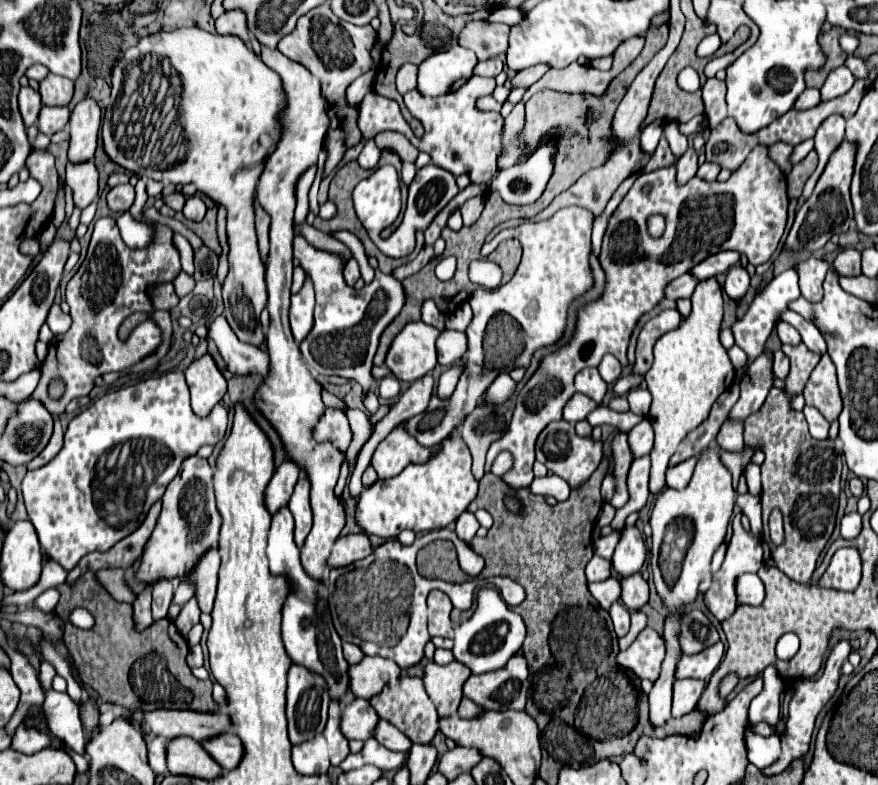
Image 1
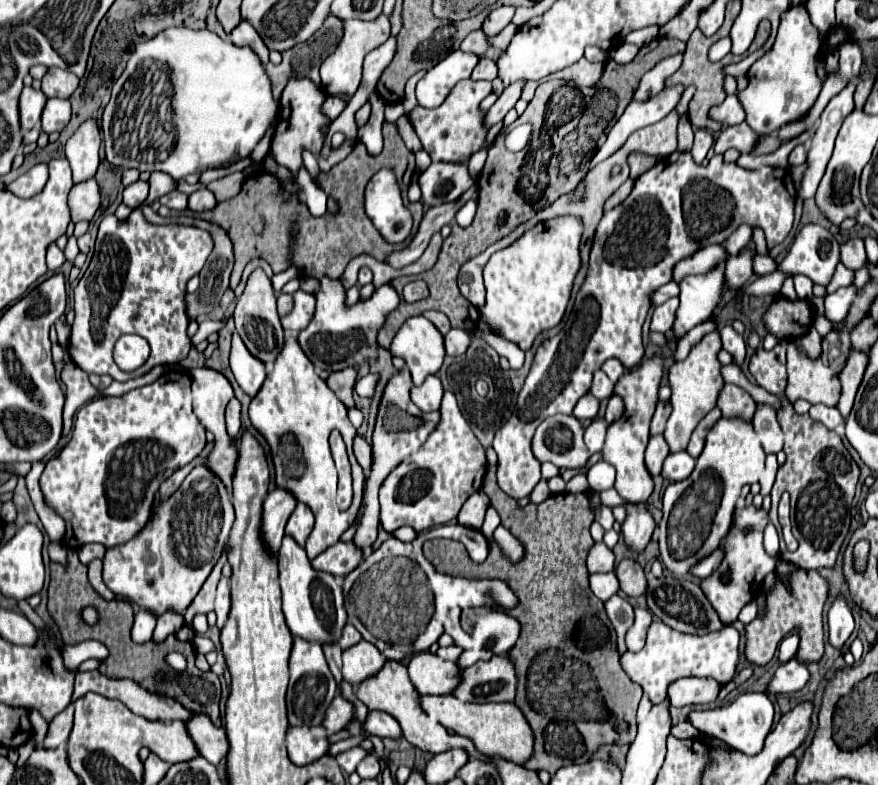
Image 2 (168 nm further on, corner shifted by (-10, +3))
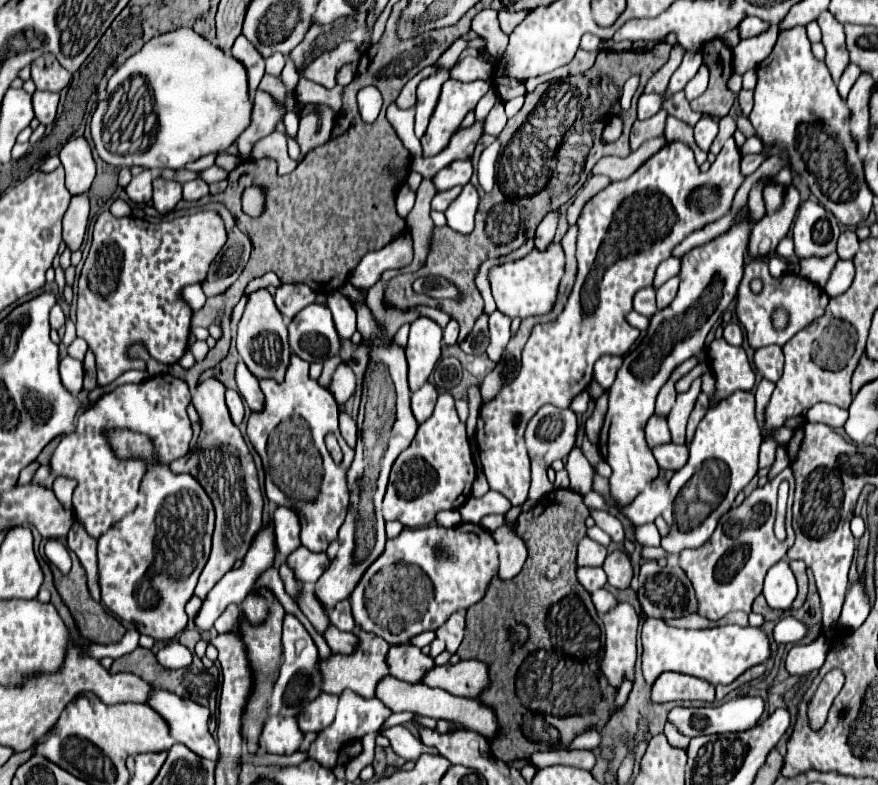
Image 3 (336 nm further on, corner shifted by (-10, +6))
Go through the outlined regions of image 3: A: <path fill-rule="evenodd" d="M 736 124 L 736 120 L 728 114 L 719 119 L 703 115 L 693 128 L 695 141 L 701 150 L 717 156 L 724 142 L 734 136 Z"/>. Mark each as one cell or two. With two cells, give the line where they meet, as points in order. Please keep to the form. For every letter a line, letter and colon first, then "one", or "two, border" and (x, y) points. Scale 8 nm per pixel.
A: two, border (718, 119), (717, 133), (711, 142), (709, 151)

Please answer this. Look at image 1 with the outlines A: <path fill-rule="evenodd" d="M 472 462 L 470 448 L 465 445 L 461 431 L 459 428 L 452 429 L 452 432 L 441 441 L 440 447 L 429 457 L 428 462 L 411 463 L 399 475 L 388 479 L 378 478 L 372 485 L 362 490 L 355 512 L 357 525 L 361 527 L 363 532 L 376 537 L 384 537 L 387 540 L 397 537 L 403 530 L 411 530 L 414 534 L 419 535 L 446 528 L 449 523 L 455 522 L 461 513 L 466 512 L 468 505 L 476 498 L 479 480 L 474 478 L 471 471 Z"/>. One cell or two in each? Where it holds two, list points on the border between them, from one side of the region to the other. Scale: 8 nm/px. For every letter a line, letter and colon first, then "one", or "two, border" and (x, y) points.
A: one

